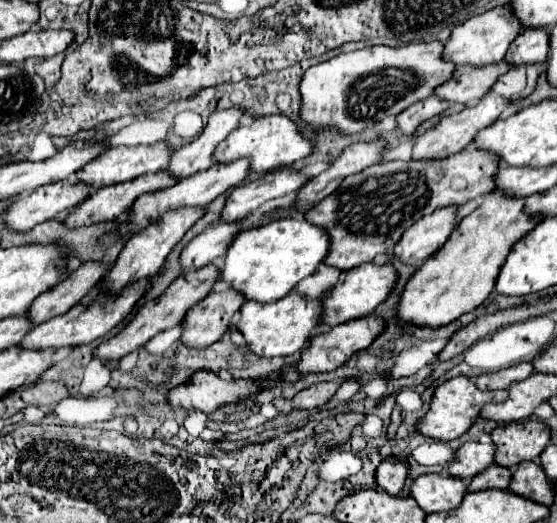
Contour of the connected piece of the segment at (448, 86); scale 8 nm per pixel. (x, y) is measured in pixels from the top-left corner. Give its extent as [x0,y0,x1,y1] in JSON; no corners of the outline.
[435,62,513,104]

